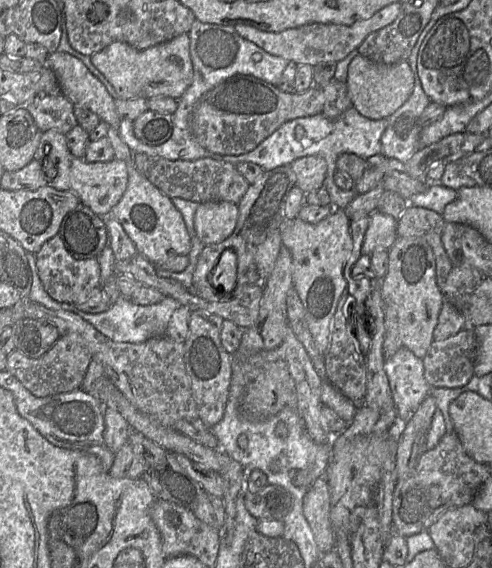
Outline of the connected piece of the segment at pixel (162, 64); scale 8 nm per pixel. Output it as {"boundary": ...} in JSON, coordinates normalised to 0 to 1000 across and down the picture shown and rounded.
{"boundary":[[[378,58],[293,88],[236,72],[183,102],[246,174],[348,171],[362,176],[392,139],[386,67]]]}

